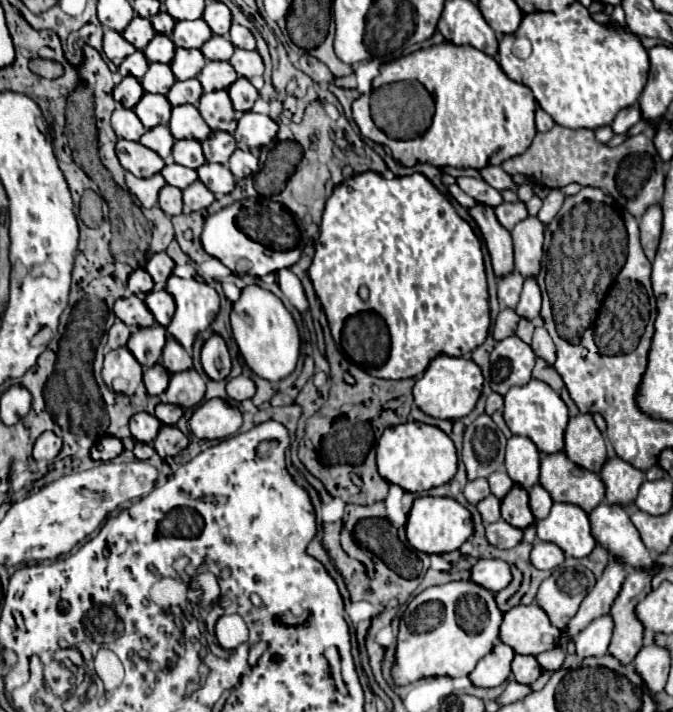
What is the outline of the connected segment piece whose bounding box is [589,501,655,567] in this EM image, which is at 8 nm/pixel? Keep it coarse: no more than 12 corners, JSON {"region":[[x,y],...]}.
{"region":[[599,503],[593,535],[631,567],[655,565],[621,503]]}

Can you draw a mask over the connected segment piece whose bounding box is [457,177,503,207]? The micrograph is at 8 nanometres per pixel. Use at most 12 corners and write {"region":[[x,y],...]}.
{"region":[[459,177],[457,185],[477,203],[499,205],[503,199],[483,179]]}

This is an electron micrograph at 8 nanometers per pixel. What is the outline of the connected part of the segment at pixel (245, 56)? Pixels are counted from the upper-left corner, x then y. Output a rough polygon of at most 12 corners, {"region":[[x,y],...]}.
{"region":[[235,49],[229,59],[239,77],[263,75],[257,51]]}

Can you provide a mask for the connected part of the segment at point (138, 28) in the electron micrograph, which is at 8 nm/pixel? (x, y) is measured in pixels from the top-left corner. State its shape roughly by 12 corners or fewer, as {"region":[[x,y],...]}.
{"region":[[133,17],[123,37],[137,49],[155,37],[149,19]]}

